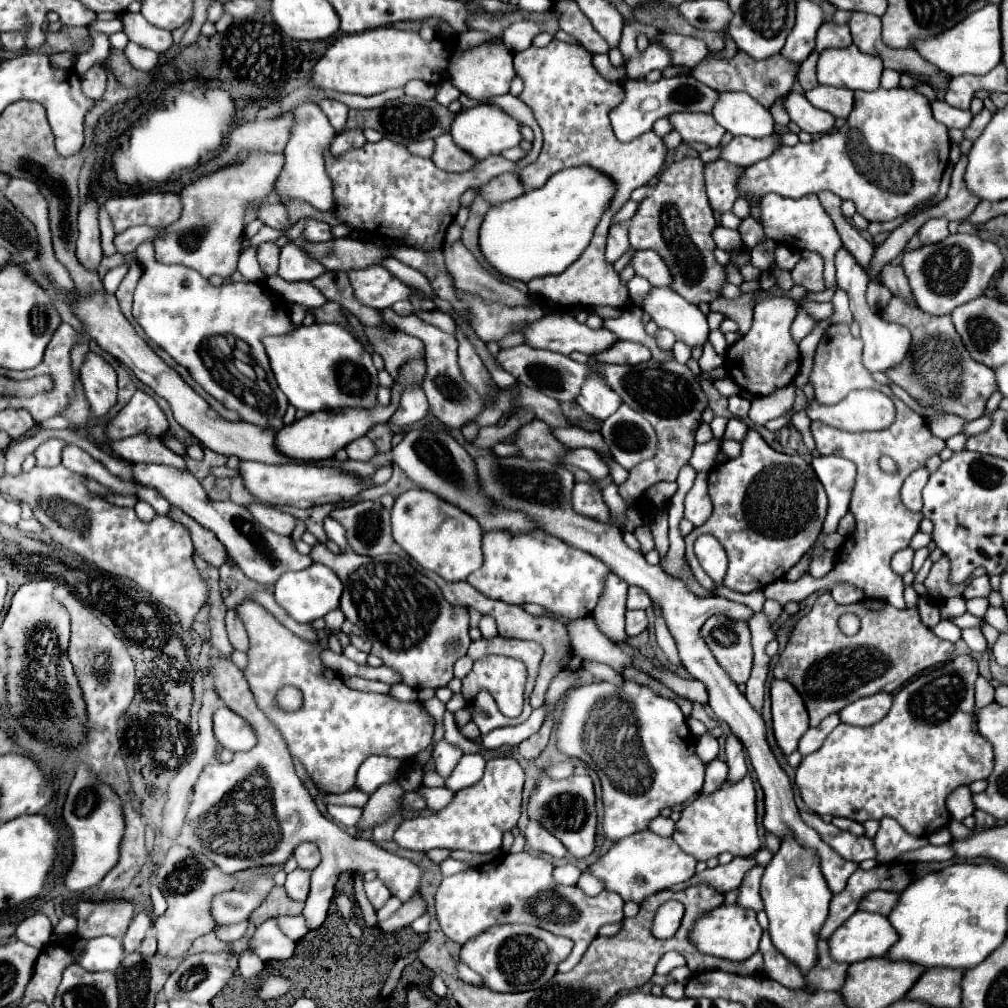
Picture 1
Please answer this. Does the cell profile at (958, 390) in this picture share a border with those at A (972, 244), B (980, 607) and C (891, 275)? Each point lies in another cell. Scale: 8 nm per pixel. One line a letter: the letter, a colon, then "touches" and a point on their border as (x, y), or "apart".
A: touches (932, 314)
B: apart
C: touches (905, 300)

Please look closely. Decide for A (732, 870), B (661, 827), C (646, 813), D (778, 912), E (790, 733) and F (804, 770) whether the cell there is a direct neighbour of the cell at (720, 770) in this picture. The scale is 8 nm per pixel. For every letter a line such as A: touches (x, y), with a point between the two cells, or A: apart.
A: apart
B: apart
C: touches (704, 779)
D: apart
E: apart
F: apart

